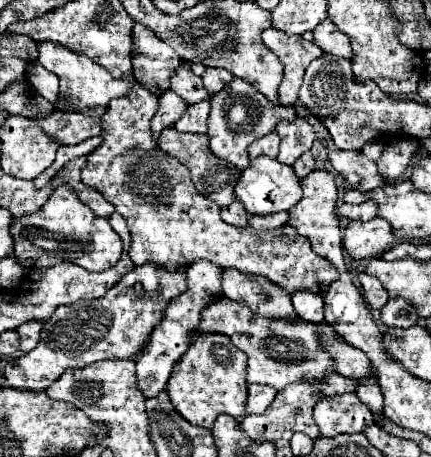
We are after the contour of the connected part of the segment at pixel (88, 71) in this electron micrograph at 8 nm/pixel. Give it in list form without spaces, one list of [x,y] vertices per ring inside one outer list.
[[[39,43],[39,59],[37,63],[41,63],[47,71],[55,73],[61,81],[61,95],[65,95],[67,99],[59,99],[57,105],[61,105],[63,109],[87,109],[87,107],[107,107],[111,99],[115,97],[123,97],[127,95],[129,89],[133,89],[135,79],[133,77],[125,77],[125,79],[113,79],[109,75],[109,71],[105,71],[101,65],[93,63],[89,57],[73,53],[57,43]]]

